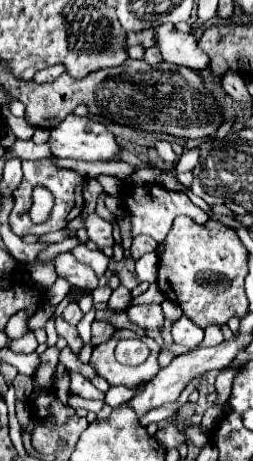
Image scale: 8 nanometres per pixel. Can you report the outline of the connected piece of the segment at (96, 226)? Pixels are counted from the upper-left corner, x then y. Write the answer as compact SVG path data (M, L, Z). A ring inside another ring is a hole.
M97 213L87 215L87 217L83 219L83 227L85 227L85 231L87 231L87 237L89 237L99 249L109 247L109 245L115 243L115 241L113 241L113 227L111 227L111 223L105 221L105 219L101 219Z

